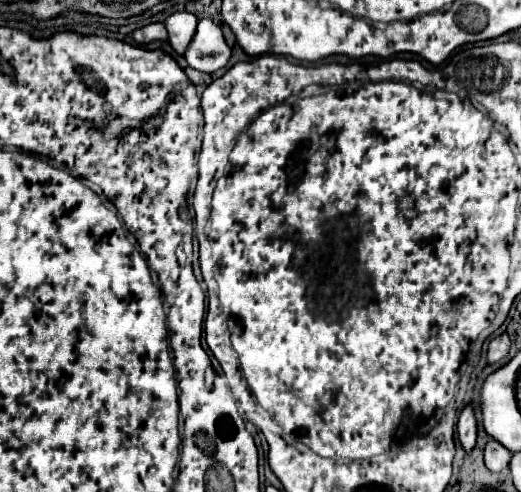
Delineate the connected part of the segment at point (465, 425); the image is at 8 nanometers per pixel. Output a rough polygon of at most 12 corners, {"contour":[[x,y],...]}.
{"contour":[[474,406],[458,420],[458,438],[468,452],[476,442]]}

